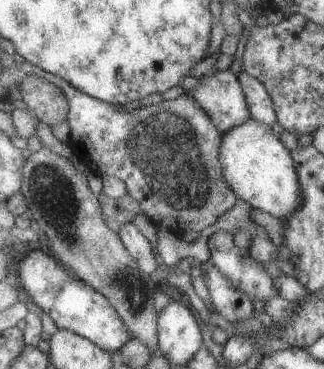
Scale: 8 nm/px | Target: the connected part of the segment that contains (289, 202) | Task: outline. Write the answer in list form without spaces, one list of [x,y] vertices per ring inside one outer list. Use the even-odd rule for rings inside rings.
[[[251,118],[224,132],[220,146],[220,161],[225,178],[235,194],[251,207],[283,220],[289,215],[294,215],[295,209],[305,201],[291,151],[281,142],[279,135],[273,132],[273,128],[264,122]]]

